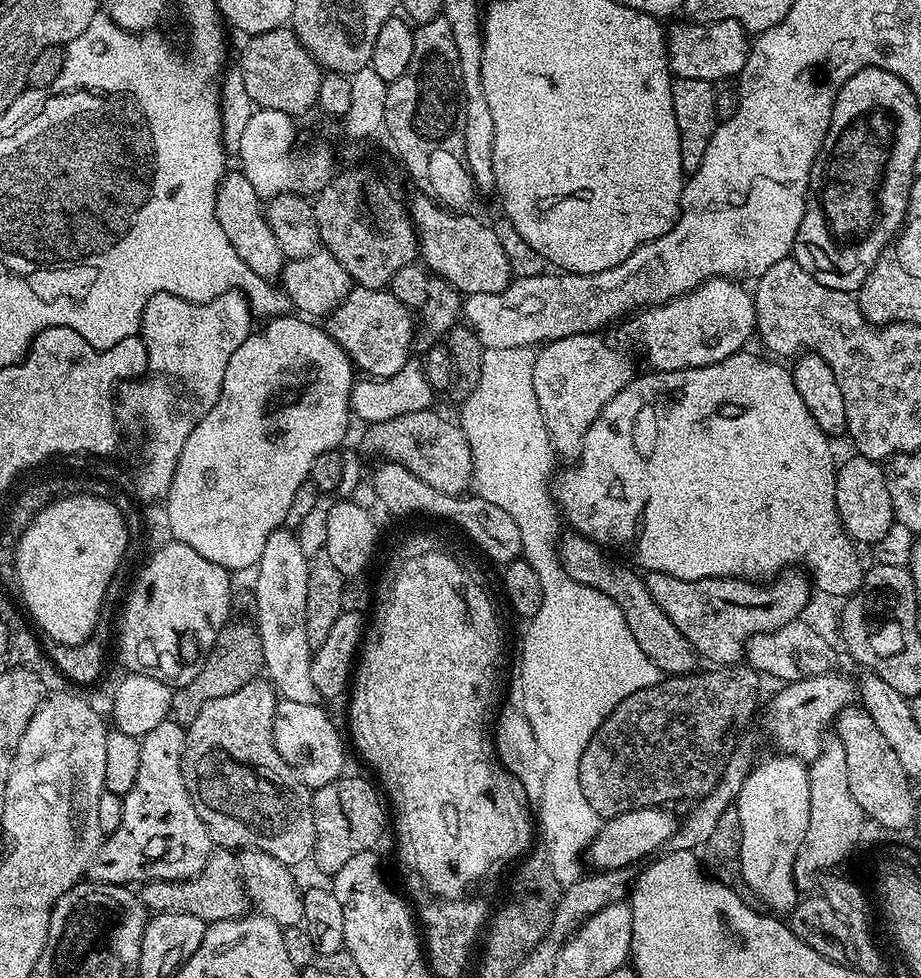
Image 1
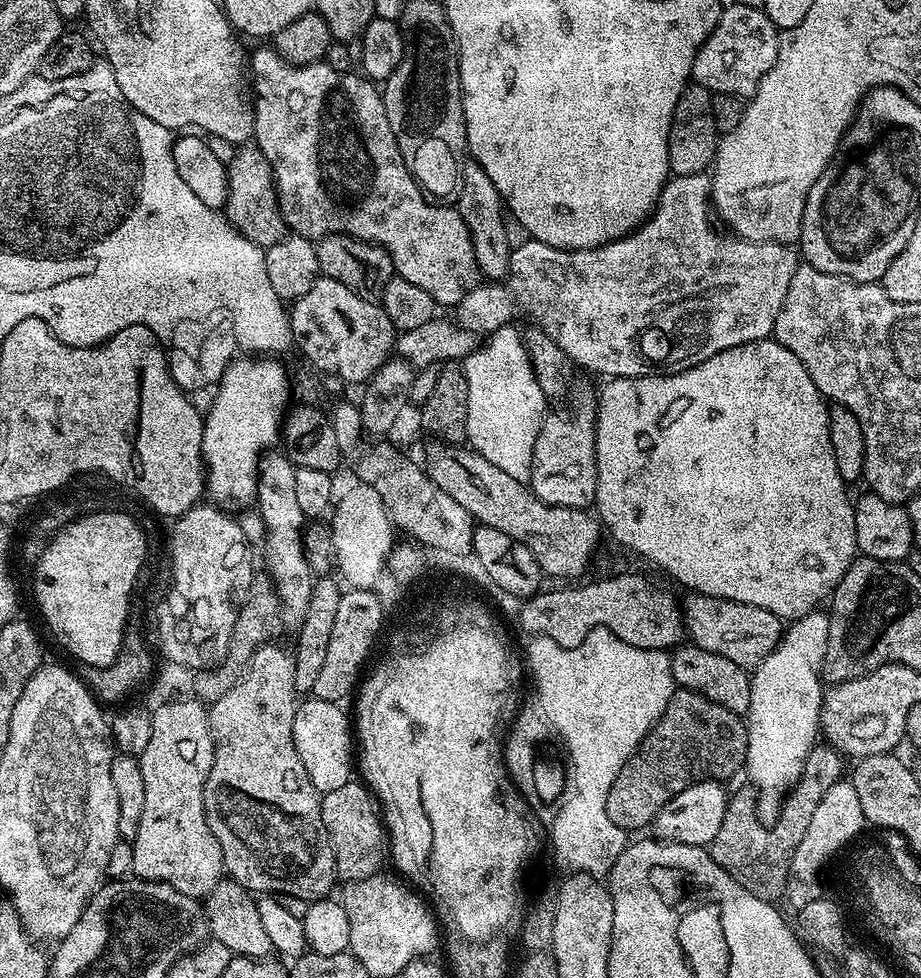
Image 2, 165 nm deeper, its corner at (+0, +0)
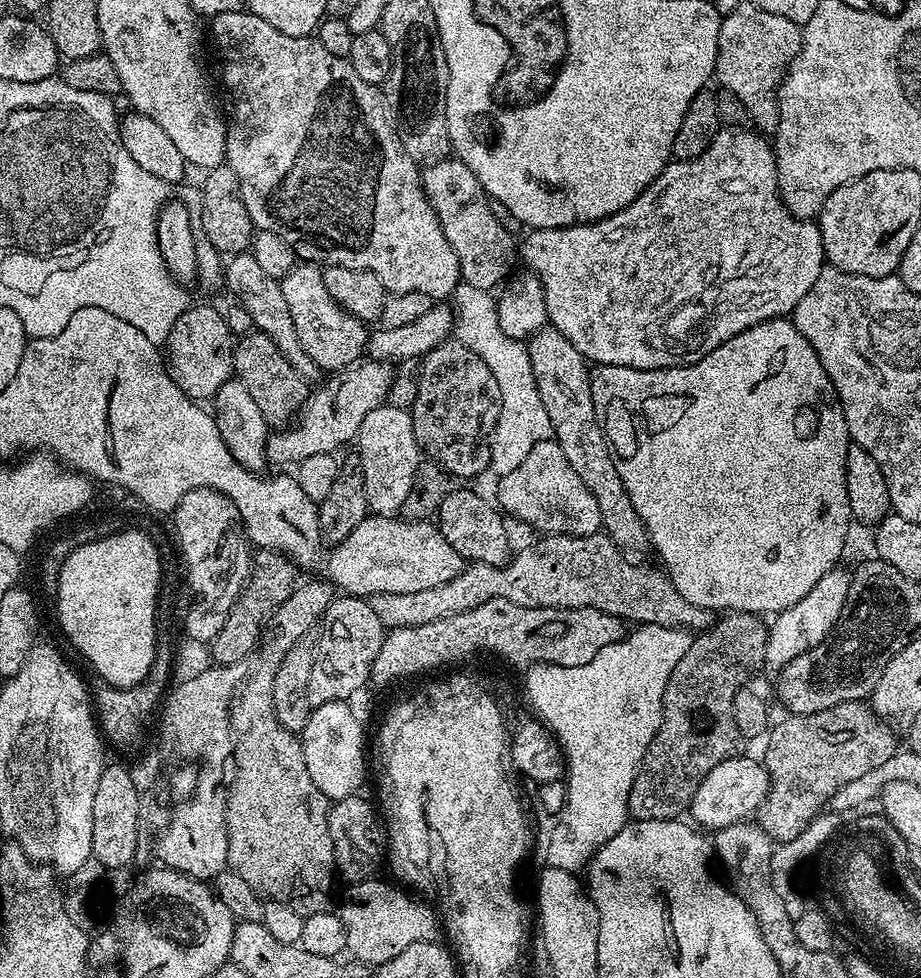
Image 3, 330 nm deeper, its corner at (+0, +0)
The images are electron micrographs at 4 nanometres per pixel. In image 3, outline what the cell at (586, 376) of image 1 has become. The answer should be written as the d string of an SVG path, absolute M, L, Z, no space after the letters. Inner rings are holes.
M555 439L538 442L519 466L510 470L510 474L499 477L498 483L495 503L509 517L517 516L522 523L537 528L537 533L589 536L601 531L598 501L590 490L586 490L582 478L578 478L574 466L570 466L566 454L562 454L562 446Z

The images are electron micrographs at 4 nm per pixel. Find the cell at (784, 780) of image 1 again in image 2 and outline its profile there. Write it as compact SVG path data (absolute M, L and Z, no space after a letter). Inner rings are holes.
M817 610L791 621L769 656L751 673L750 710L746 717L748 749L744 763L752 779L751 787L759 793L757 811L766 818L780 815L782 797L804 772L804 760L818 740L820 684L830 634L828 618L827 611Z

